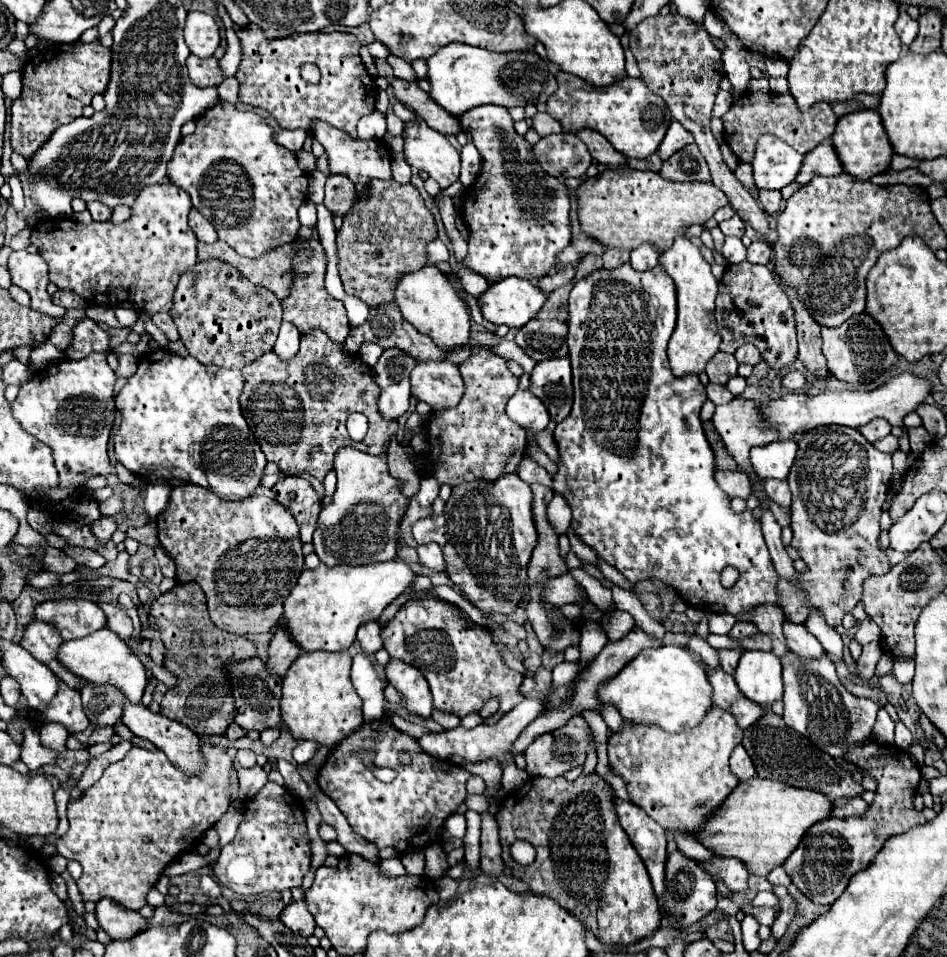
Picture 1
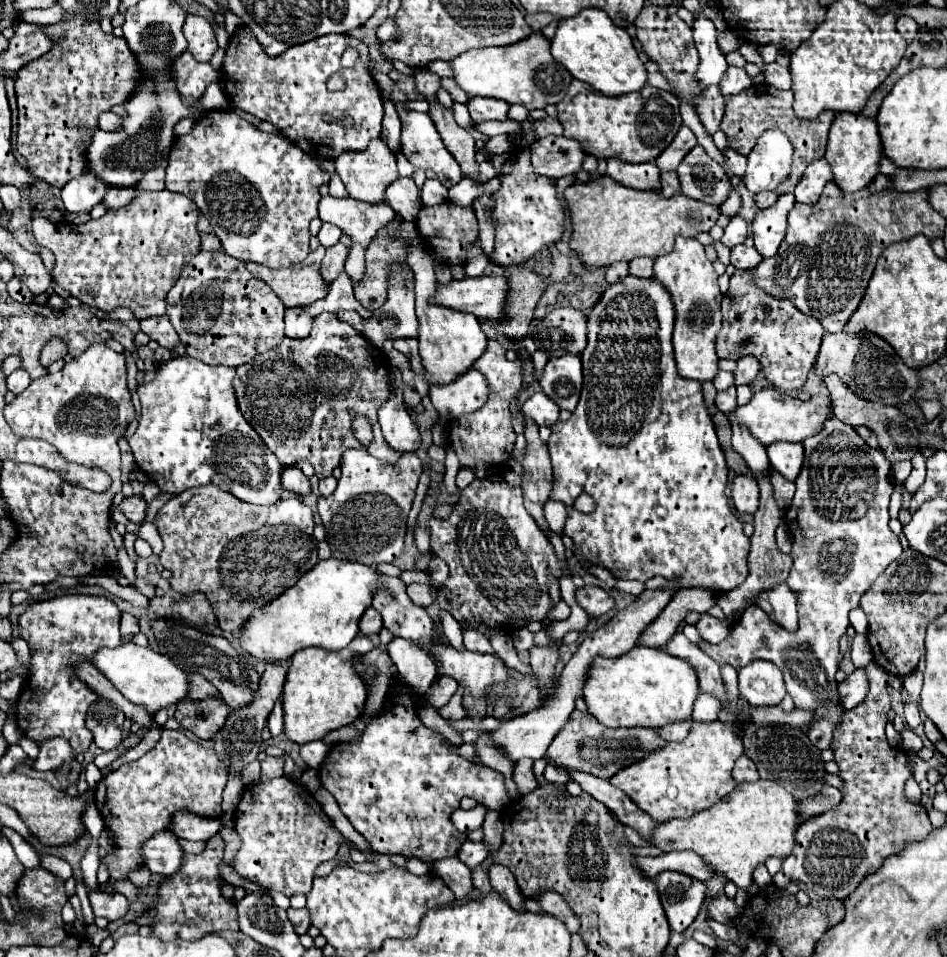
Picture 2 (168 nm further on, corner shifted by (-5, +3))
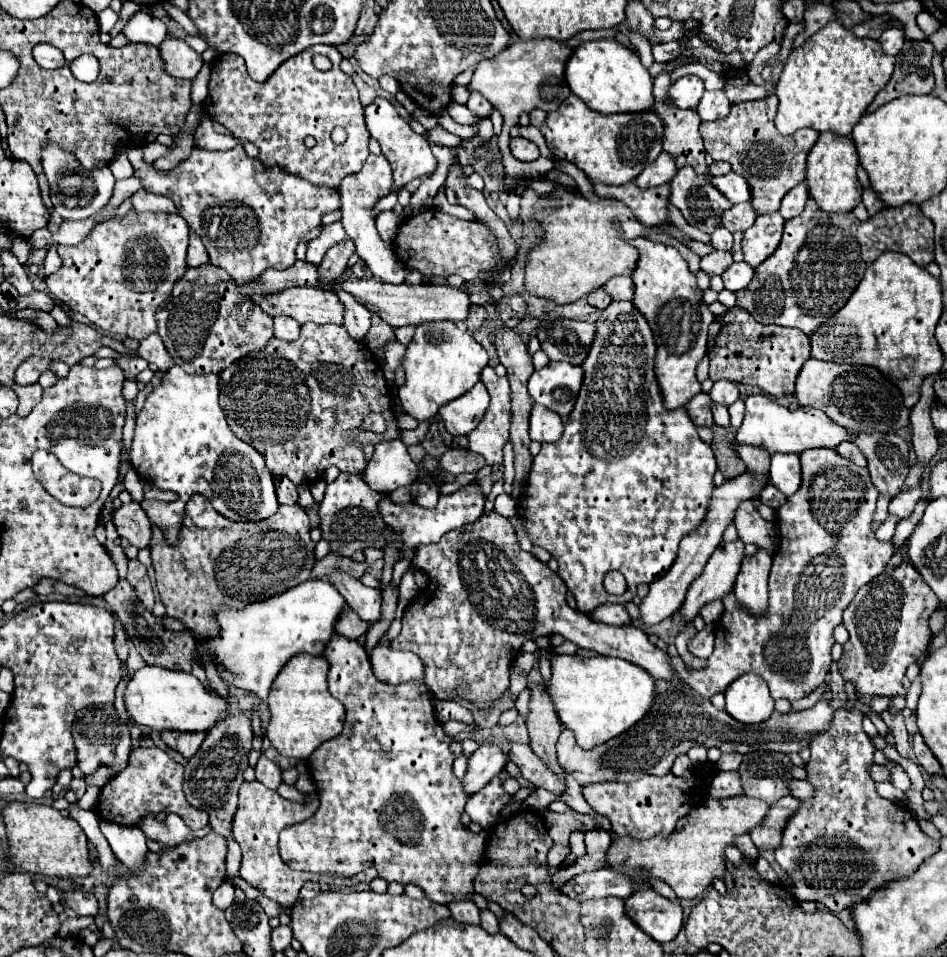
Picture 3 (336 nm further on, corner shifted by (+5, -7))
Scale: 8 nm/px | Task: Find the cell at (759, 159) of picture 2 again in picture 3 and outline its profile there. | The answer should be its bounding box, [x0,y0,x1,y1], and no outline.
[710,171,750,203]

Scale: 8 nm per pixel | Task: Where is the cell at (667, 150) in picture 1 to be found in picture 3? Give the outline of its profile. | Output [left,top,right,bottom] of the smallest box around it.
[634,153,676,189]

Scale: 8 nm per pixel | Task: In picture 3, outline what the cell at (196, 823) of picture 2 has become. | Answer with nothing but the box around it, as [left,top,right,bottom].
[138,813,192,847]

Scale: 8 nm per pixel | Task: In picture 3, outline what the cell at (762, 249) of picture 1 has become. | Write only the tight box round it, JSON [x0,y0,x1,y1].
[742,213,784,269]

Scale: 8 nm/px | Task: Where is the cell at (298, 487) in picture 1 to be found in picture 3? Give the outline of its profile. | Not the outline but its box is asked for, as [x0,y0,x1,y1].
[274,477,298,505]

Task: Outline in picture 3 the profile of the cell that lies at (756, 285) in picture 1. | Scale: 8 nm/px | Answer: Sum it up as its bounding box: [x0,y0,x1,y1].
[708,309,810,399]

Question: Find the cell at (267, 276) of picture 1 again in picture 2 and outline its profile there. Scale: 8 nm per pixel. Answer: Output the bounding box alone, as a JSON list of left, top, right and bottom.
[246,247,328,307]

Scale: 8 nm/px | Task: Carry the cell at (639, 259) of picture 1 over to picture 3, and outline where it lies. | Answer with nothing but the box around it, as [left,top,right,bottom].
[604,277,634,301]

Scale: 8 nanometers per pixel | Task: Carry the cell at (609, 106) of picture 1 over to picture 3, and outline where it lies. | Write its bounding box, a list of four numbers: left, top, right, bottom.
[540,95,664,185]

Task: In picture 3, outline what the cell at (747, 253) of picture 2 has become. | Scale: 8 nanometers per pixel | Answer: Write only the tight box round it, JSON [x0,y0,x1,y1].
[722,263,754,293]

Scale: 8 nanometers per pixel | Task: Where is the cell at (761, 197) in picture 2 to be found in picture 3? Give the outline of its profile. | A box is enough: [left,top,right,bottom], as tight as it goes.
[722,203,756,233]

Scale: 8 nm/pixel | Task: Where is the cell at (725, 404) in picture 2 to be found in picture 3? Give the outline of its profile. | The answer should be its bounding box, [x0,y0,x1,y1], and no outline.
[684,393,714,427]

